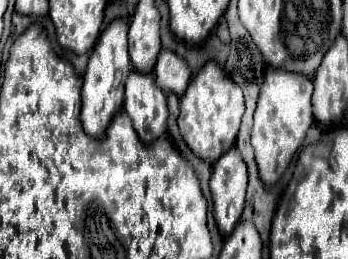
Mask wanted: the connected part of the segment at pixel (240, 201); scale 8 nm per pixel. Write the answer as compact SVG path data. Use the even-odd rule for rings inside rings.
M231 147L217 163L213 163L211 195L213 215L223 235L229 235L241 219L247 193L247 165L239 151Z

